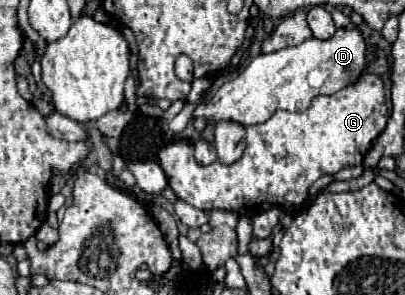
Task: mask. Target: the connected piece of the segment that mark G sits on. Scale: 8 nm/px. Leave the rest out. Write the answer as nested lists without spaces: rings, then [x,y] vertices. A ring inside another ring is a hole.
[[[364,75],[360,83],[346,87],[330,97],[316,97],[312,107],[304,113],[290,113],[290,111],[276,111],[266,123],[248,127],[248,145],[244,155],[232,163],[224,165],[214,161],[210,165],[200,165],[194,159],[194,147],[188,141],[170,141],[158,153],[158,163],[168,177],[170,189],[176,193],[178,199],[210,211],[210,209],[224,209],[244,217],[254,217],[262,211],[262,203],[276,205],[276,207],[300,207],[308,199],[308,189],[326,173],[338,173],[346,167],[363,164],[364,155],[370,151],[374,139],[384,131],[388,123],[388,105],[384,83],[378,75]]]

